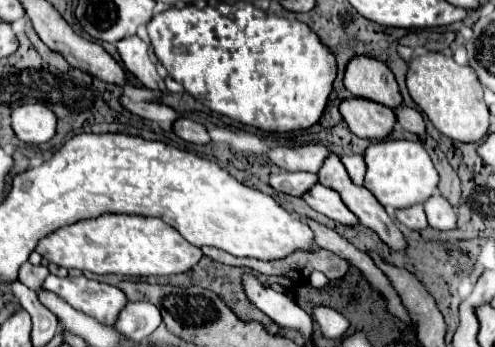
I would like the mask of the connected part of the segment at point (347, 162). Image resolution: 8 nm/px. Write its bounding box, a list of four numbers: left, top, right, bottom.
[341,155,365,185]

